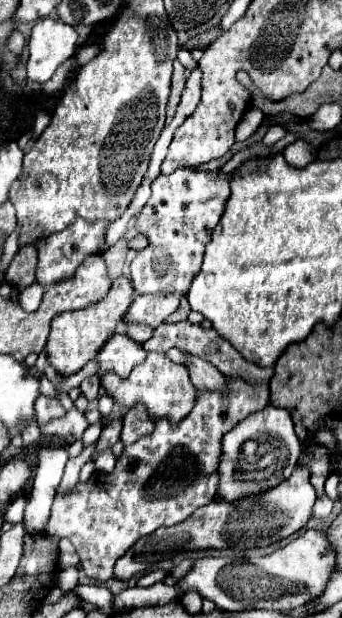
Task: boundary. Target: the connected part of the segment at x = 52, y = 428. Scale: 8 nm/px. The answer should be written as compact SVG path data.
M72 407L64 417L50 421L44 427L44 433L46 435L56 435L56 437L74 437L74 439L80 439L86 427L88 427L88 421L86 421L84 413L80 413L76 407Z

